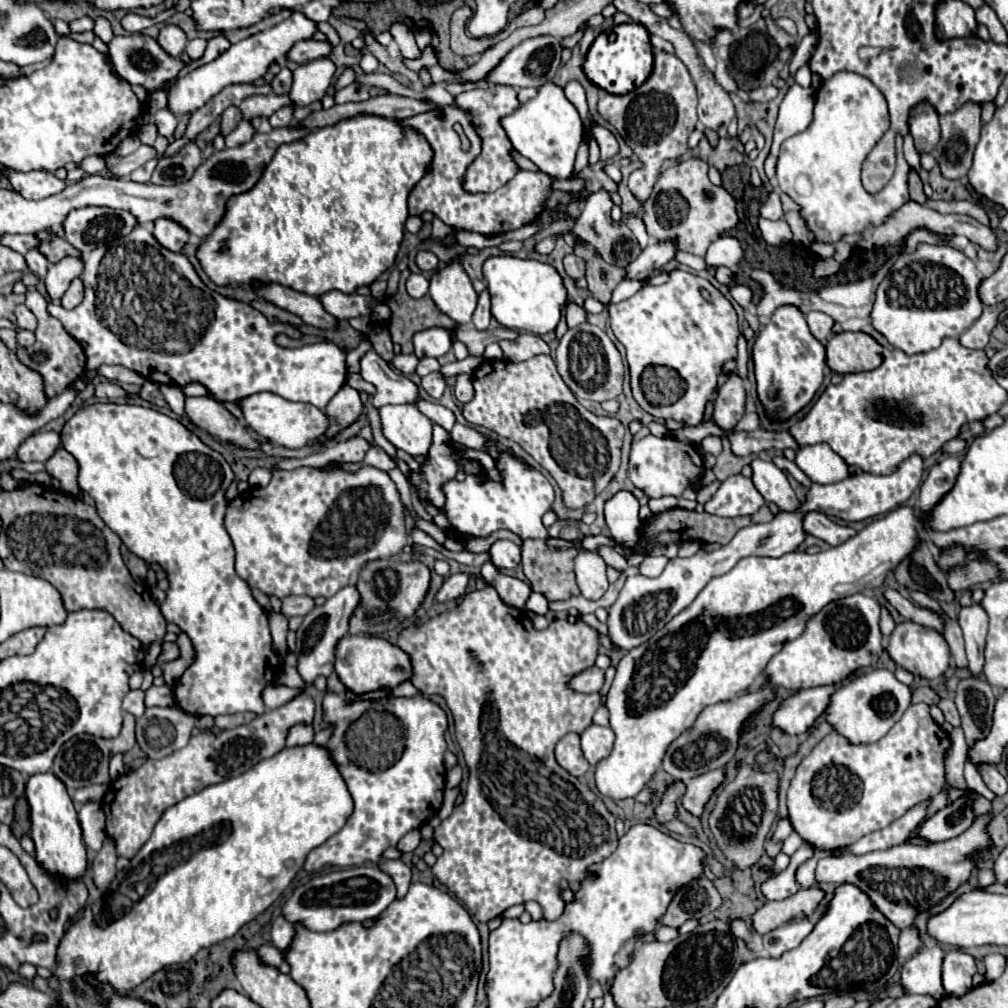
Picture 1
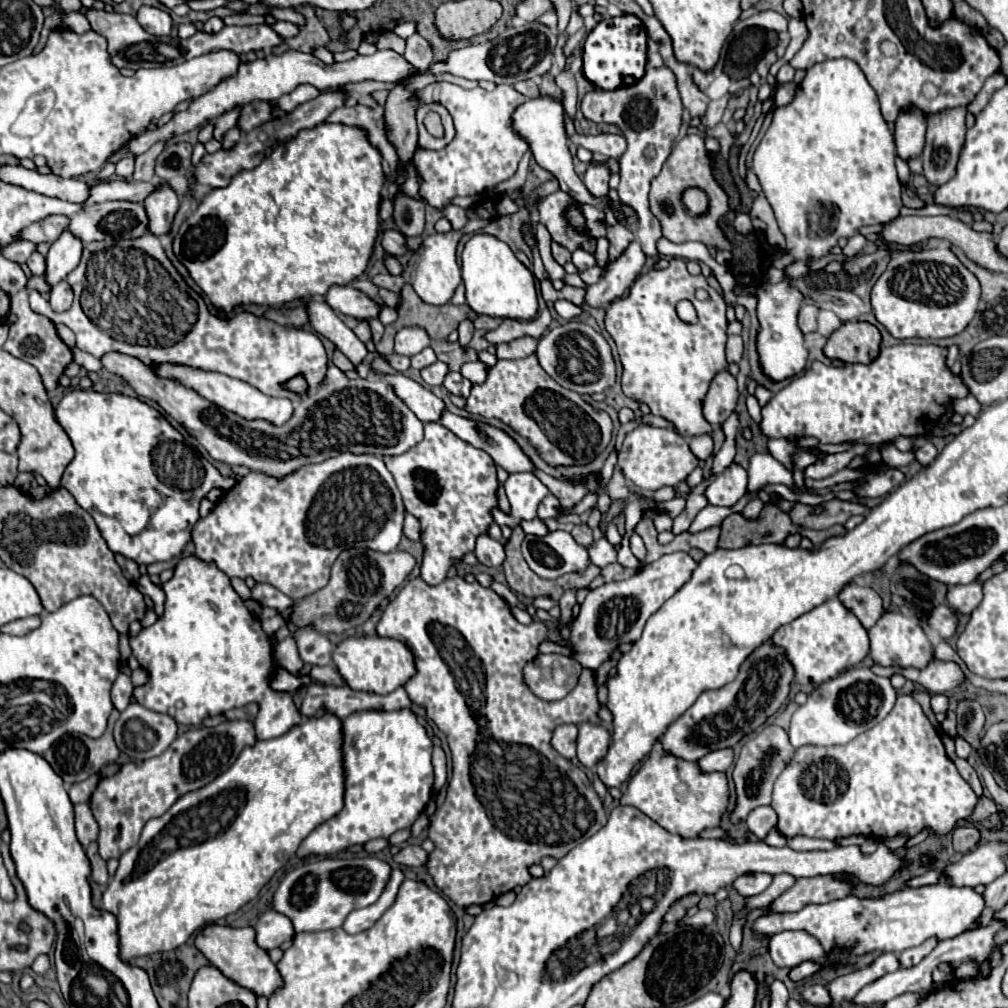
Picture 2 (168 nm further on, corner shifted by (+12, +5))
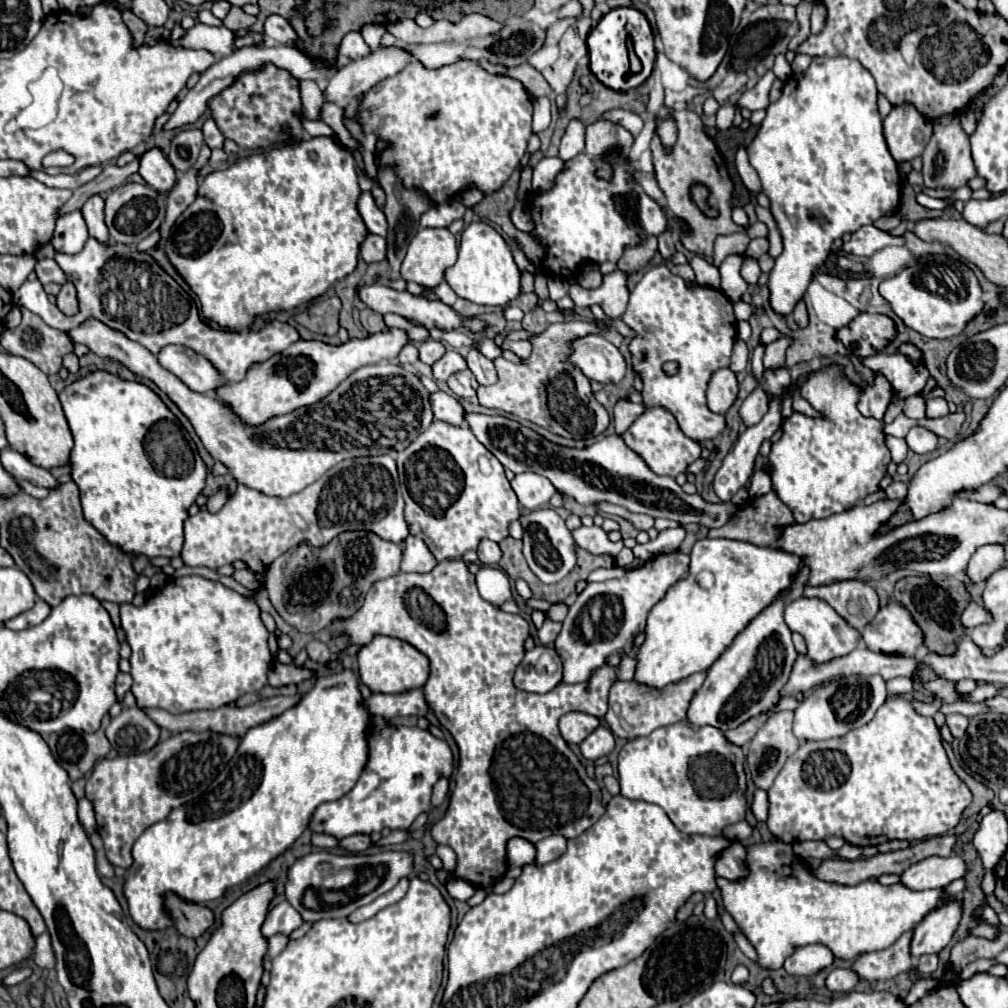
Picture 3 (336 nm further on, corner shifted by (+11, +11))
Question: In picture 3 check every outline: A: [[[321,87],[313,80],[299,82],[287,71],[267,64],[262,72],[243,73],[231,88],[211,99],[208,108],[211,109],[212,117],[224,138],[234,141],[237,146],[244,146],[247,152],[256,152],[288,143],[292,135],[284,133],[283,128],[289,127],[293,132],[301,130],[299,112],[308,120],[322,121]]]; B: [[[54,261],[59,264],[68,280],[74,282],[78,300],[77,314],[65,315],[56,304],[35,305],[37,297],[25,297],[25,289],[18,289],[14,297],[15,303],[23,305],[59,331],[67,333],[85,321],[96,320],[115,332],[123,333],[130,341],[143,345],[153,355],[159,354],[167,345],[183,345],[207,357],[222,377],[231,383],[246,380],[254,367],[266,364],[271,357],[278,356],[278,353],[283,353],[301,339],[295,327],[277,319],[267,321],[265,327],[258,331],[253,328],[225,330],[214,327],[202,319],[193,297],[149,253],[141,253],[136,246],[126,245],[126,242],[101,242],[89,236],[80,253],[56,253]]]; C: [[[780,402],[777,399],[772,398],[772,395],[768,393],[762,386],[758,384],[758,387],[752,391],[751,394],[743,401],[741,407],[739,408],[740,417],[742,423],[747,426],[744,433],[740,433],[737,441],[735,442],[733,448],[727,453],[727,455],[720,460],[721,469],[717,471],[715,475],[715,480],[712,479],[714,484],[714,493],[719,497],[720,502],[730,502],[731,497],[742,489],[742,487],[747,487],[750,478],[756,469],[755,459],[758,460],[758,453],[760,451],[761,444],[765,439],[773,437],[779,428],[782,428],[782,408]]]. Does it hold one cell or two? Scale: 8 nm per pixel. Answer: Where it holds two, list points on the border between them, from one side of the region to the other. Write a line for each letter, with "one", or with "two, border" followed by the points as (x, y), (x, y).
A: two, border (299, 82), (299, 97), (300, 111)
B: one
C: two, border (771, 397), (766, 412), (755, 424), (747, 427)

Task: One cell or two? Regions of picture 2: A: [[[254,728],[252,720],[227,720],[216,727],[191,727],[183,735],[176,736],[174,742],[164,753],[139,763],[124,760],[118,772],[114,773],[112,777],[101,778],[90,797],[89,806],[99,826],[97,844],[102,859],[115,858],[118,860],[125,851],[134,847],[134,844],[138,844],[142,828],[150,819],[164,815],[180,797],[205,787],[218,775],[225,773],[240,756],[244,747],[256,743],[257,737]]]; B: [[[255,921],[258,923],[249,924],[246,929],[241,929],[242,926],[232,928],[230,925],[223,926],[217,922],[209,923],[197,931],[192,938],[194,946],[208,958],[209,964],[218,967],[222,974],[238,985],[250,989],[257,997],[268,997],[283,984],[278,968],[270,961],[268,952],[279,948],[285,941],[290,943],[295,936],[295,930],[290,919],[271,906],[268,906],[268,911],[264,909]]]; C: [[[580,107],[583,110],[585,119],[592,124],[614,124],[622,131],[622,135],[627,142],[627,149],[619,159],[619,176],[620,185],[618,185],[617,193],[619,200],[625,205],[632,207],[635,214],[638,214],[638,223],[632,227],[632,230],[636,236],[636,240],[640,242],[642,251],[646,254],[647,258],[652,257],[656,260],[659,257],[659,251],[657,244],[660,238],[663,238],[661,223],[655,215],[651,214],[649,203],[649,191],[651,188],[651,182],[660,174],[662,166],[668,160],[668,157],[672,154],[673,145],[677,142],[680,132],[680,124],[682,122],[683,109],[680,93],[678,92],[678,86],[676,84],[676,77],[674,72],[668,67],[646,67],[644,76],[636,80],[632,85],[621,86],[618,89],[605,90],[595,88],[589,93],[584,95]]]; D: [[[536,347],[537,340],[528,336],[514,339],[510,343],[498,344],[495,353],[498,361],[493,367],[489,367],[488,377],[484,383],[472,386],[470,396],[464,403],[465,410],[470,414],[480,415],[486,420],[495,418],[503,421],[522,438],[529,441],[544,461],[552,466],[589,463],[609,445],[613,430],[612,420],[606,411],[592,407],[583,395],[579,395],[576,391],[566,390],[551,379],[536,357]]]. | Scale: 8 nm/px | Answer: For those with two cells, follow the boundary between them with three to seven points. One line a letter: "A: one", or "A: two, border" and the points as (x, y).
A: one
B: two, border (253, 925), (255, 942), (267, 952)
C: one
D: two, border (534, 354), (522, 358), (498, 360)

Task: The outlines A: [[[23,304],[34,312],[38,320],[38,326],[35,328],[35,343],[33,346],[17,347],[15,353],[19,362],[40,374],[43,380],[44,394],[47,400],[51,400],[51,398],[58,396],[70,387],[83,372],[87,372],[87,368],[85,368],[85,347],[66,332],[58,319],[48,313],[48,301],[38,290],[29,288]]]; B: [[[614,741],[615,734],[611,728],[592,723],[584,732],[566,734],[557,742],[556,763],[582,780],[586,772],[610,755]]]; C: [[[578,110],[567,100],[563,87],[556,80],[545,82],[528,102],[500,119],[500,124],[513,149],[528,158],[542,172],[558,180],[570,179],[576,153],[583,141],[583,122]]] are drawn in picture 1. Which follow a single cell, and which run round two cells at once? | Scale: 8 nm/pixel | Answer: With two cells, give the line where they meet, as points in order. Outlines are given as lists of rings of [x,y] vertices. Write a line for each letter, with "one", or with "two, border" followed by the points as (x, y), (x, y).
A: one
B: two, border (579, 733), (580, 749), (583, 757), (592, 768)
C: one

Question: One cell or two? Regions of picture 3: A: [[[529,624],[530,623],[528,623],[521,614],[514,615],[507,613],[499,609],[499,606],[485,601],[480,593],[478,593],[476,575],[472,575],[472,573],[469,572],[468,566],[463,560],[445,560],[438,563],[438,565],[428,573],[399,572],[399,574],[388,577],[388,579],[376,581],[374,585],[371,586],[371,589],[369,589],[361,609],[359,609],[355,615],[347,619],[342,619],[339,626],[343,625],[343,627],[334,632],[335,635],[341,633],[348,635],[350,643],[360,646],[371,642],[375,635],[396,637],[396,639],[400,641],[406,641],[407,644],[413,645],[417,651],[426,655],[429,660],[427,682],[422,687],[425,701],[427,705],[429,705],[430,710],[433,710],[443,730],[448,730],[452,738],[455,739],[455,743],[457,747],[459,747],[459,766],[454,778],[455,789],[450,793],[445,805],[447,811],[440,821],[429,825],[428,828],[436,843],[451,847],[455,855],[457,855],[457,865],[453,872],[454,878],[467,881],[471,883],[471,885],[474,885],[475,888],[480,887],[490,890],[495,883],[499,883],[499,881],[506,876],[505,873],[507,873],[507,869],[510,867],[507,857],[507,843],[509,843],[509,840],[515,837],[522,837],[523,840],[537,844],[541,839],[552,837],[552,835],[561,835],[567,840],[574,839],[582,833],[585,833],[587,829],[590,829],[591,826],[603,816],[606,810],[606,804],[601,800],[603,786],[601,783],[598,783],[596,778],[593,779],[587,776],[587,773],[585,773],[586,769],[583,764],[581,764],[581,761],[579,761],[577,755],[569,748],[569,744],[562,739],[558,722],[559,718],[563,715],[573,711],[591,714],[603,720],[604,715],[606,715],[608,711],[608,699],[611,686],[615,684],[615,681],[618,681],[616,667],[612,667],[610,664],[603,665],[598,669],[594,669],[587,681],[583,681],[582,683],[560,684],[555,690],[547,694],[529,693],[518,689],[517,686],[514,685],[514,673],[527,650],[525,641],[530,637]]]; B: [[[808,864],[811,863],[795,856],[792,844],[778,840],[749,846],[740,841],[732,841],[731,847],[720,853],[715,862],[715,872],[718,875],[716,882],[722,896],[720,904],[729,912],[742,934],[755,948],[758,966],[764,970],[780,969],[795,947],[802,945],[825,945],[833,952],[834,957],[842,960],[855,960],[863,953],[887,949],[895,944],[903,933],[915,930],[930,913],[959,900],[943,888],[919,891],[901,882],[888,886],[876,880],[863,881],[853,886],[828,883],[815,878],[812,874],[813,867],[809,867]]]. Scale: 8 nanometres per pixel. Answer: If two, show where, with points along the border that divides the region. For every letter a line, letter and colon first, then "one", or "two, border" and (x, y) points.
A: one
B: two, border (745, 846), (748, 875), (732, 881), (718, 878)

